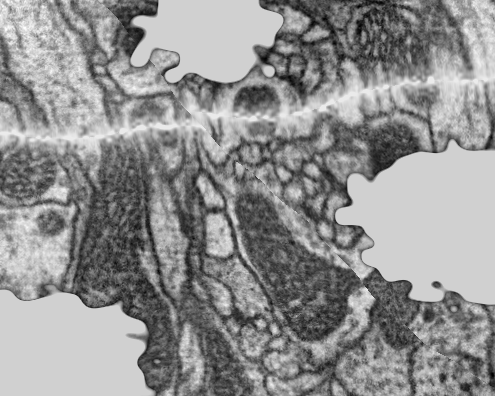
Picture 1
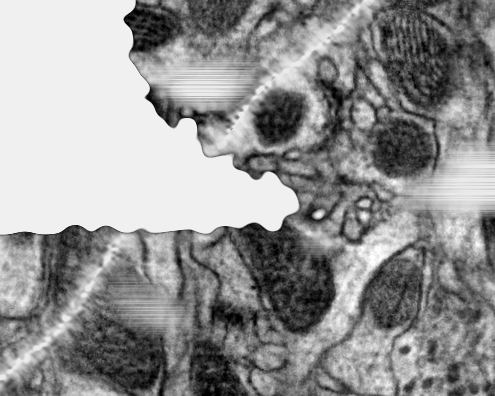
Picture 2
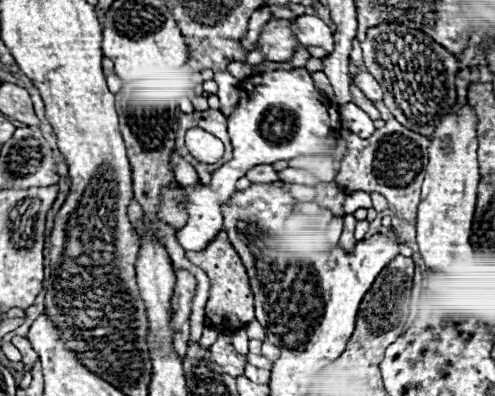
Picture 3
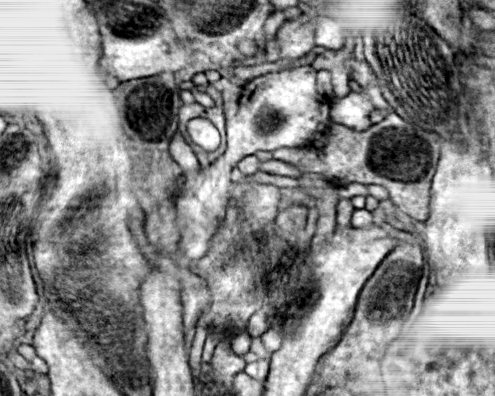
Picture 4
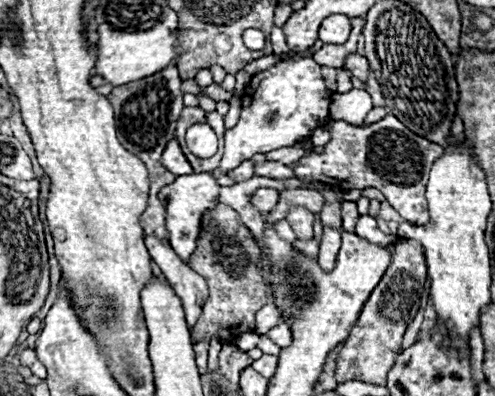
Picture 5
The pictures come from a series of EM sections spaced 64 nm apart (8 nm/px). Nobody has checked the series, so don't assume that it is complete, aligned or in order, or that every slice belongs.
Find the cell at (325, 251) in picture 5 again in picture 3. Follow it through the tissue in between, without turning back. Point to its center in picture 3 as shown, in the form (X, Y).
(334, 232)

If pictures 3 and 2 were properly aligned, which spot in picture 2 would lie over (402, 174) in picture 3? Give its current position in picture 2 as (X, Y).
(409, 163)

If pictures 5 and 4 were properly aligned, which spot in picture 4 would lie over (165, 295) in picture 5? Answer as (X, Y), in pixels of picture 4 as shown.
(166, 301)

